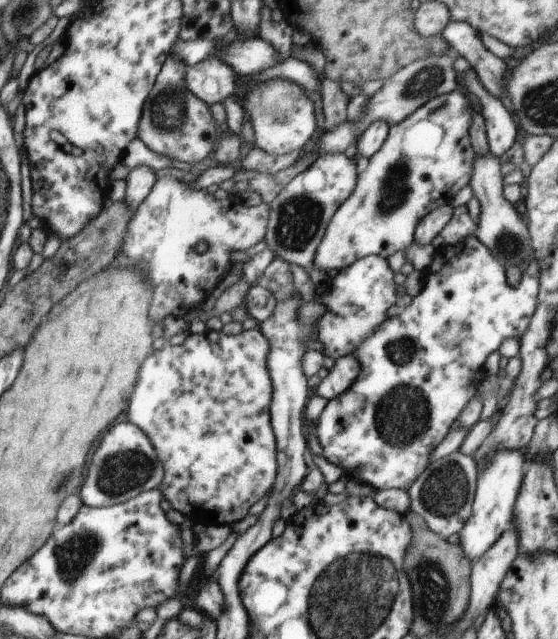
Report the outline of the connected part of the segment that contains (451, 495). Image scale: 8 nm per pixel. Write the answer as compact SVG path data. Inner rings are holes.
M460 452L452 453L452 455L434 461L406 489L410 495L410 510L420 514L427 526L443 538L448 539L450 535L460 533L472 515L472 504L476 489L474 469L475 459Z

